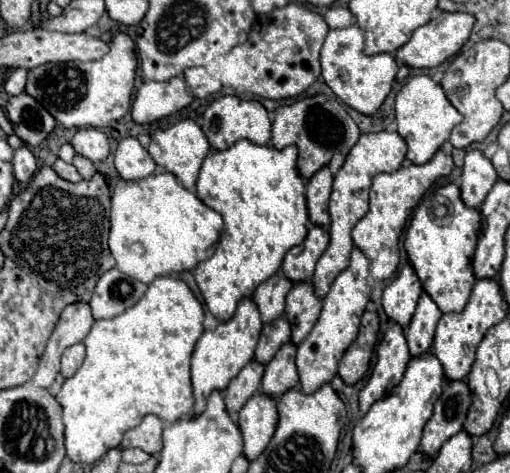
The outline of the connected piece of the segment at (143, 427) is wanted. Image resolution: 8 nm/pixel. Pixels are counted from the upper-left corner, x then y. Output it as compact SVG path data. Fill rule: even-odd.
M146 415L138 427L124 433L120 447L124 449L138 447L150 455L156 455L160 453L162 447L162 429L164 429L162 419L158 419L156 415Z

